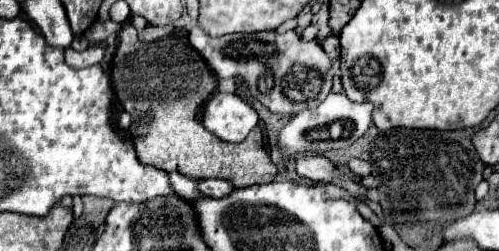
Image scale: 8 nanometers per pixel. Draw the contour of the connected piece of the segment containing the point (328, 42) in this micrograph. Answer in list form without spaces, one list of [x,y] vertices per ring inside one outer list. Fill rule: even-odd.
[[[329,35],[325,41],[323,41],[323,49],[325,53],[329,55],[331,63],[337,63],[339,61],[339,39],[335,35]]]

